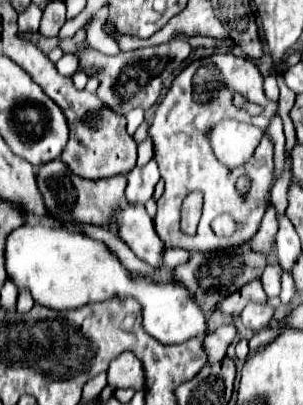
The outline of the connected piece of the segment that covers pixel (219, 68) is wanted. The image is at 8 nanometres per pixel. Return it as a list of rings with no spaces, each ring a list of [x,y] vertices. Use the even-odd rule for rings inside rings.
[[[231,52],[193,60],[173,80],[163,102],[157,106],[151,128],[149,128],[149,138],[155,148],[153,158],[159,166],[161,178],[165,180],[165,192],[157,202],[159,208],[157,208],[157,216],[155,216],[155,230],[157,230],[157,234],[161,234],[161,240],[165,242],[167,248],[185,248],[191,252],[193,250],[213,252],[213,250],[221,250],[221,248],[241,246],[253,238],[253,234],[257,232],[261,218],[267,210],[265,208],[267,196],[275,182],[273,142],[269,138],[263,138],[261,144],[257,146],[255,154],[249,158],[249,162],[245,162],[243,166],[237,166],[233,170],[227,170],[227,166],[223,166],[215,158],[205,132],[223,118],[251,122],[253,126],[259,126],[261,130],[265,130],[275,112],[277,112],[277,104],[265,96],[263,76],[261,76],[259,68],[241,56],[233,56]],[[235,90],[239,90],[249,102],[257,102],[263,108],[263,112],[259,116],[247,116],[245,112],[237,110],[233,106]],[[239,176],[245,176],[251,182],[251,188],[245,196],[239,196],[239,192],[235,188],[235,182]],[[193,190],[201,190],[205,194],[205,208],[203,208],[203,216],[201,216],[197,234],[187,236],[179,230],[179,208],[181,208],[183,198]],[[219,214],[231,214],[237,223],[238,230],[231,238],[219,238],[211,230],[211,220]]]

